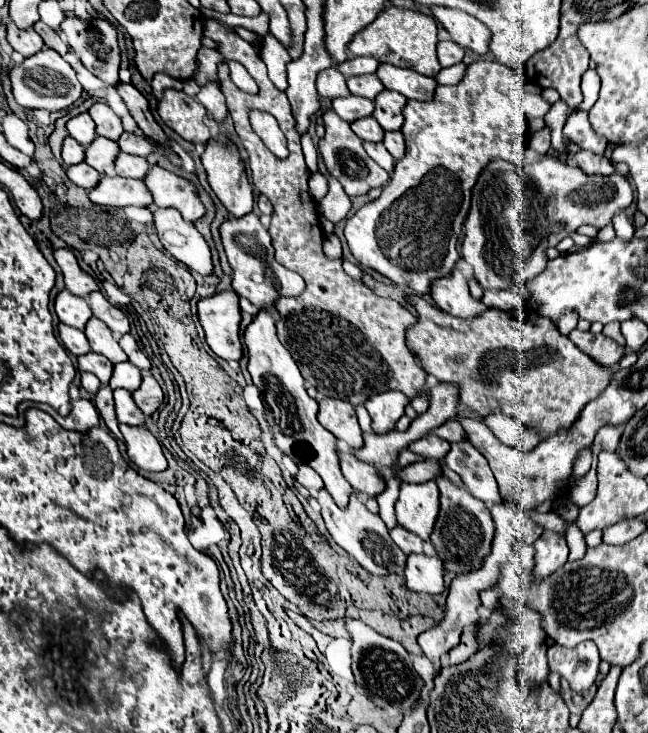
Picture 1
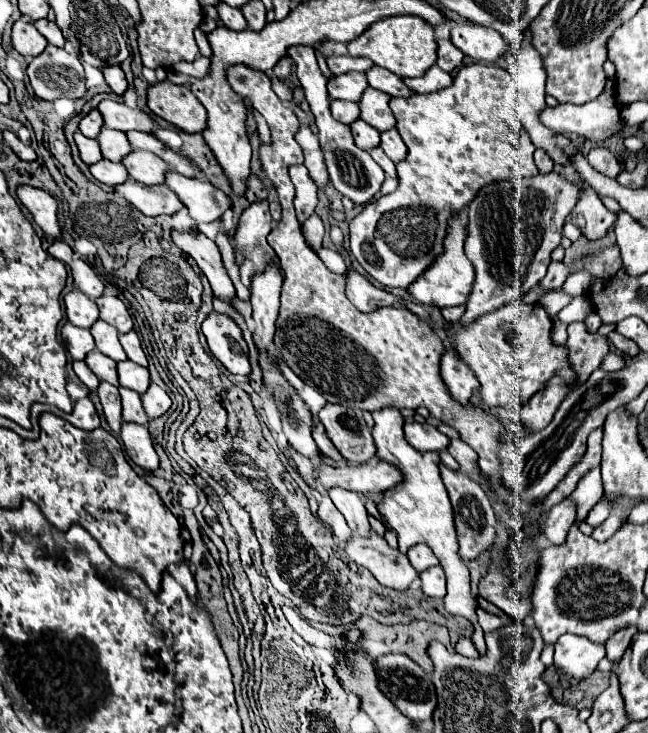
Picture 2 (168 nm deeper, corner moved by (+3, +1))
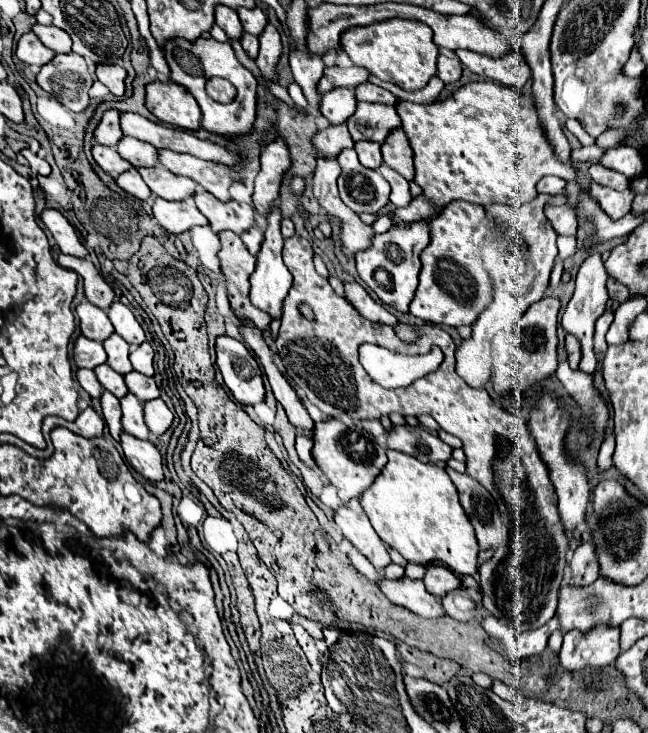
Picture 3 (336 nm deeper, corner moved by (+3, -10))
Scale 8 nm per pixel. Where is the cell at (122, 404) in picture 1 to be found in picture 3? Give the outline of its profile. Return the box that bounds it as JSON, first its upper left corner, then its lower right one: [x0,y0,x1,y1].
[121,393,149,439]

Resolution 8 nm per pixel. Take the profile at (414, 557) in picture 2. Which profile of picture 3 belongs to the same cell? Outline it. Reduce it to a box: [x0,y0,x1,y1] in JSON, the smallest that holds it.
[423,565,463,599]

